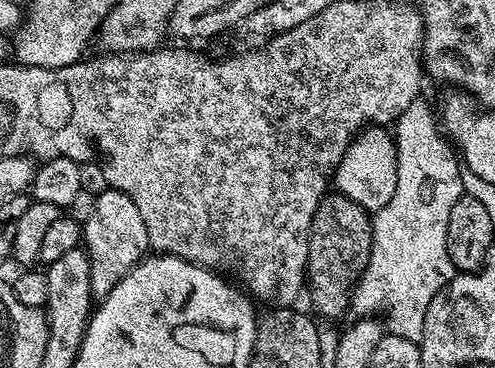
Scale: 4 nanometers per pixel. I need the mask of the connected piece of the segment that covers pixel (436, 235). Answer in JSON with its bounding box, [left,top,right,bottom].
[351,98,463,342]

